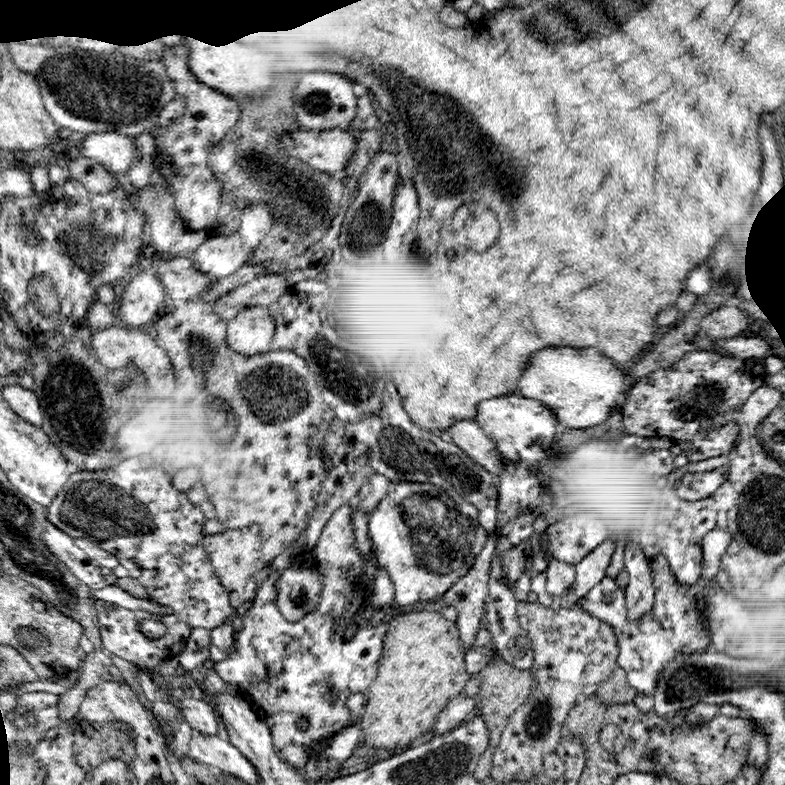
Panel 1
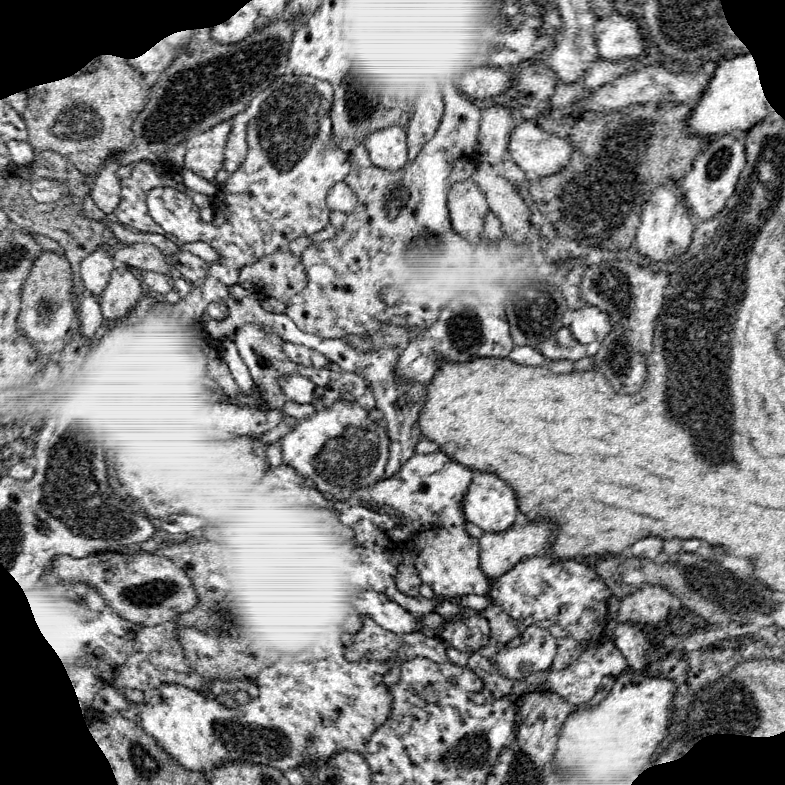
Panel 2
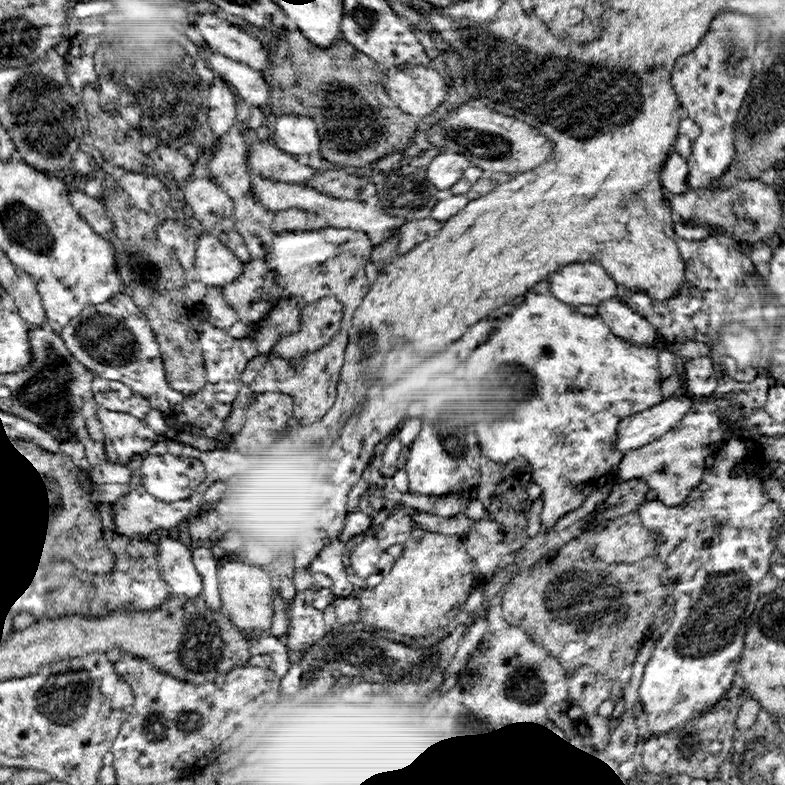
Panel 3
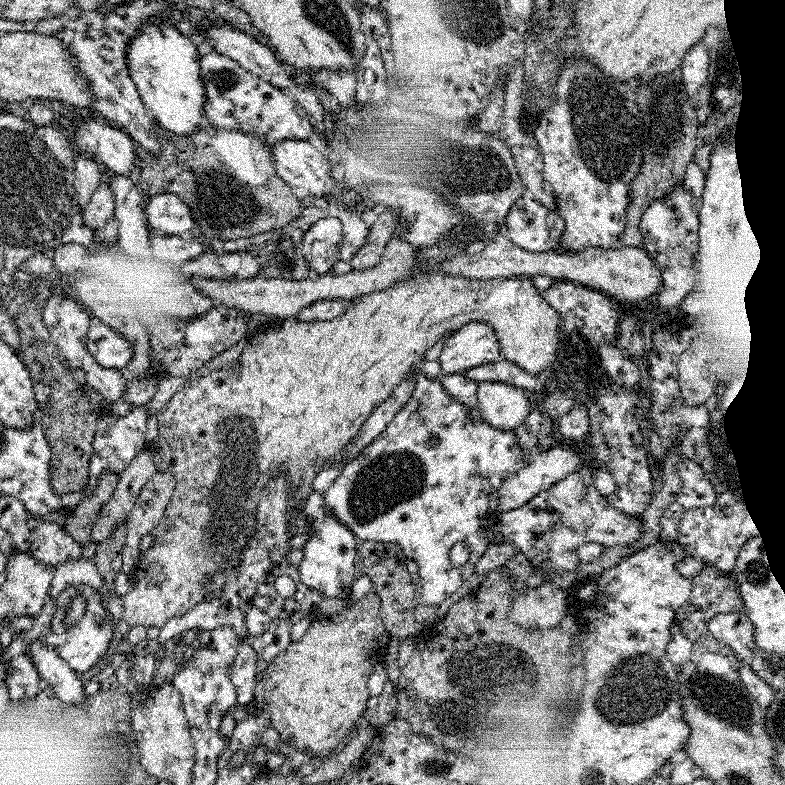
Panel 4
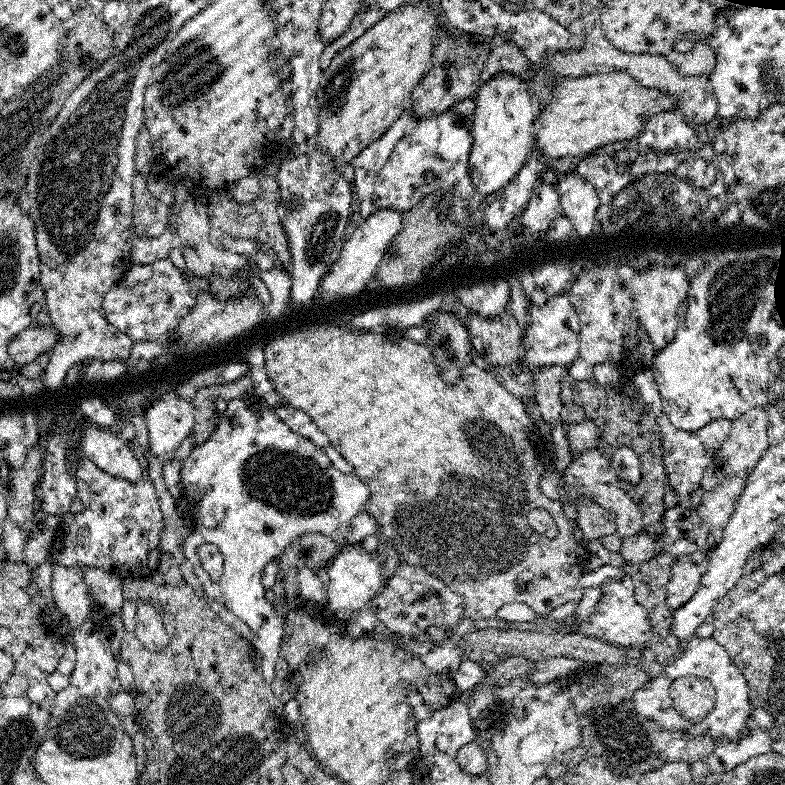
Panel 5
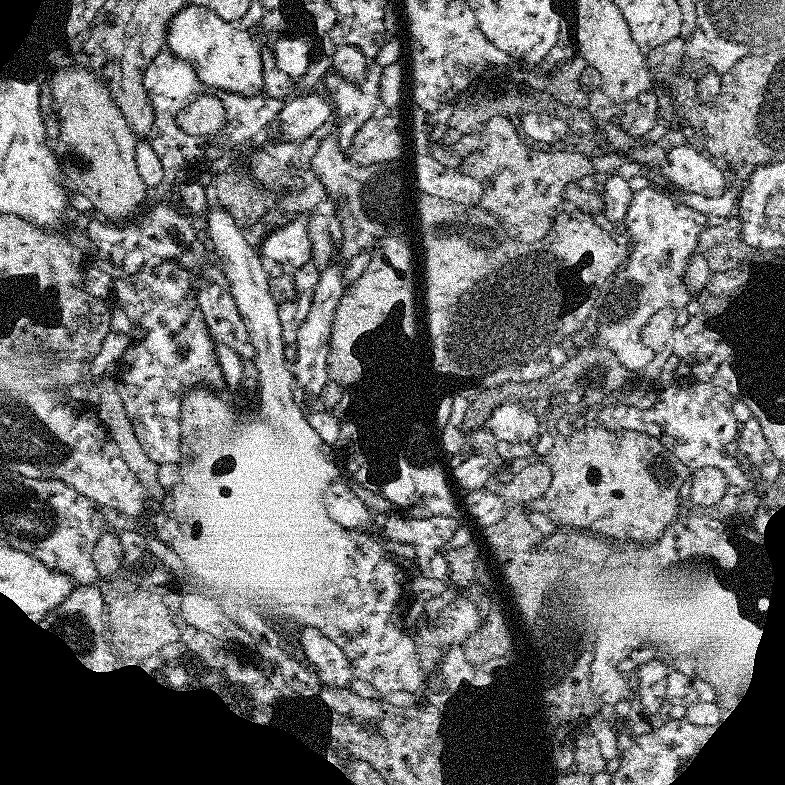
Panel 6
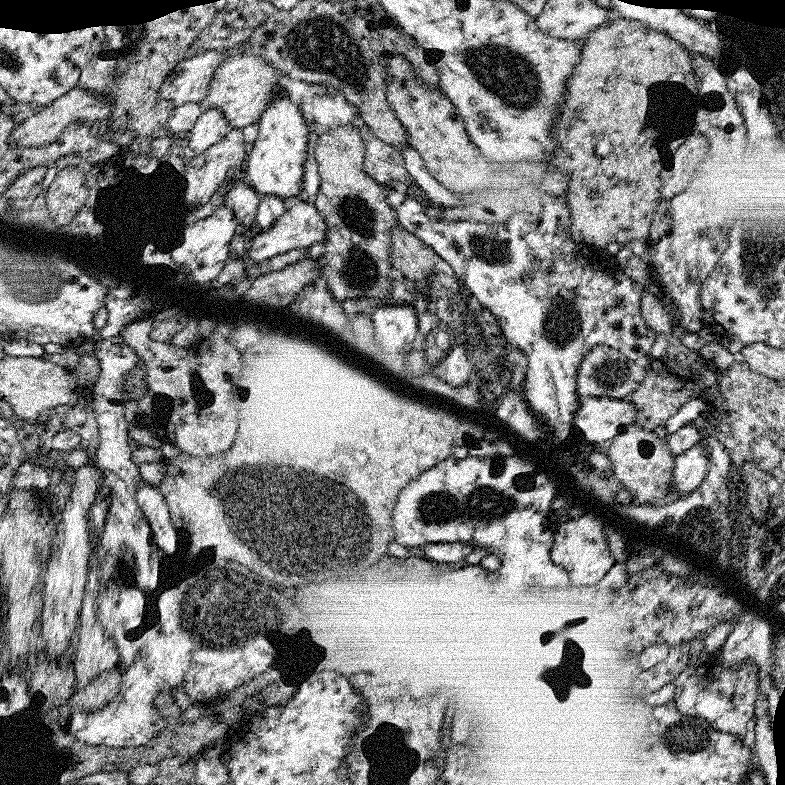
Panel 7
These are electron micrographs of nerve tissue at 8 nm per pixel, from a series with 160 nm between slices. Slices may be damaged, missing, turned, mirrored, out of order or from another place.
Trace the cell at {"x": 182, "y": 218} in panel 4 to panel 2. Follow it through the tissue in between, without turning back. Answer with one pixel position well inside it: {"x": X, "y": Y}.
{"x": 532, "y": 149}

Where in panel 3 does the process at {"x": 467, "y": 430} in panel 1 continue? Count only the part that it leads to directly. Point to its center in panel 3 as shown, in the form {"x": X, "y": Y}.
{"x": 551, "y": 380}

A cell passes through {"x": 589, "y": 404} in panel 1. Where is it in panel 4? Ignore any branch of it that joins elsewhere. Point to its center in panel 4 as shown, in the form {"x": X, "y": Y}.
{"x": 505, "y": 407}

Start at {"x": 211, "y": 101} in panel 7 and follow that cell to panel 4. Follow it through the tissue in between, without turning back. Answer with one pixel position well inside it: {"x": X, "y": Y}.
{"x": 14, "y": 66}

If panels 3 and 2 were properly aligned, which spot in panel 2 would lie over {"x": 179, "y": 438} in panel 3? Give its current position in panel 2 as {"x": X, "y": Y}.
{"x": 218, "y": 211}

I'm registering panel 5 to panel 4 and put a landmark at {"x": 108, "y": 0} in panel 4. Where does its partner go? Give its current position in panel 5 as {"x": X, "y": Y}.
{"x": 553, "y": 30}

